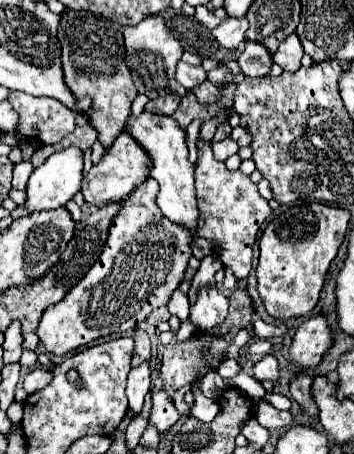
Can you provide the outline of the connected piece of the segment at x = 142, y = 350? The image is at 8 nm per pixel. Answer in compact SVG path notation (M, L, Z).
M140 327L134 329L134 355L132 355L132 365L140 365L142 361L150 359L150 339L146 335L146 331L142 331Z

